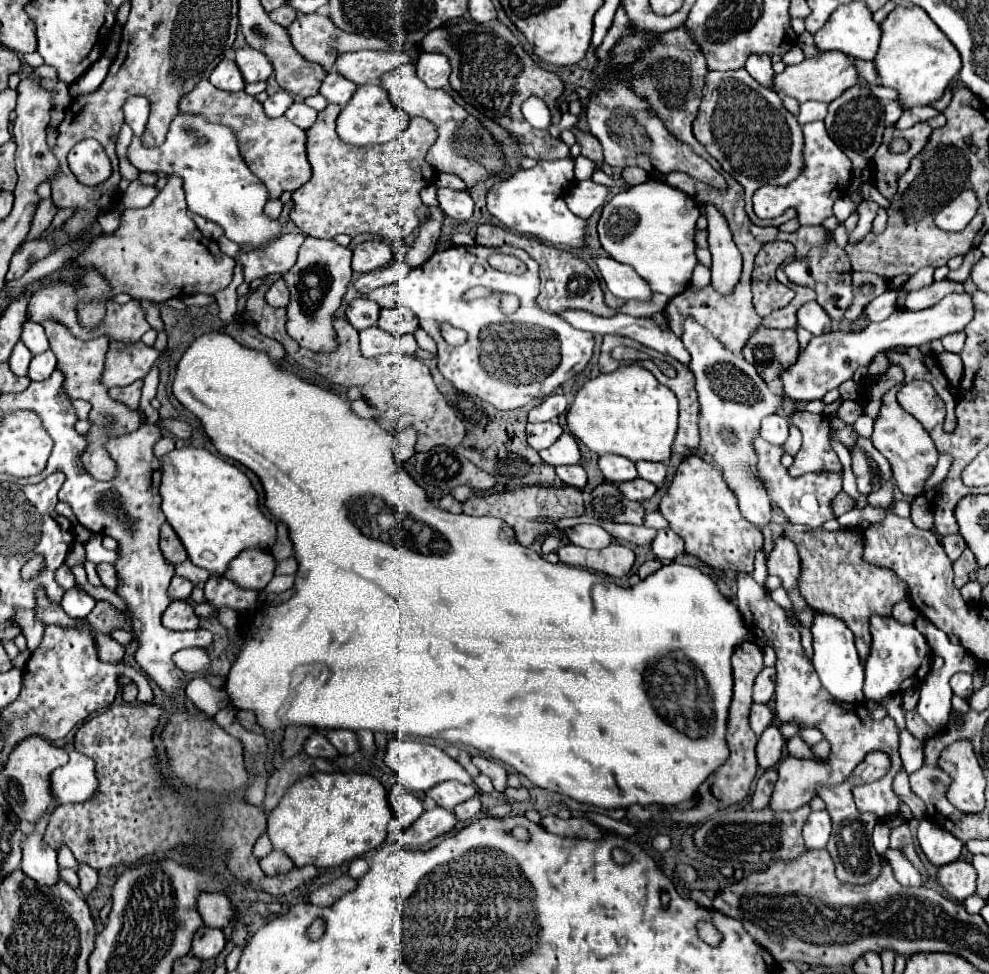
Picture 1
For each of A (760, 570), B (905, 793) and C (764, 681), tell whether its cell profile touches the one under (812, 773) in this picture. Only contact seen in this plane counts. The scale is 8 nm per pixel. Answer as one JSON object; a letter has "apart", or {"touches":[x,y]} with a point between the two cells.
{"A":{"touches":[756,581]},"B":{"touches":[891,786]},"C":{"touches":[775,681]}}

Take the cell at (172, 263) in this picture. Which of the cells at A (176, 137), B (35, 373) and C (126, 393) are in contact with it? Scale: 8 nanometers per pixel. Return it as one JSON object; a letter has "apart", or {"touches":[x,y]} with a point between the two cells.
{"A":{"touches":[184,190]},"B":"apart","C":"apart"}

